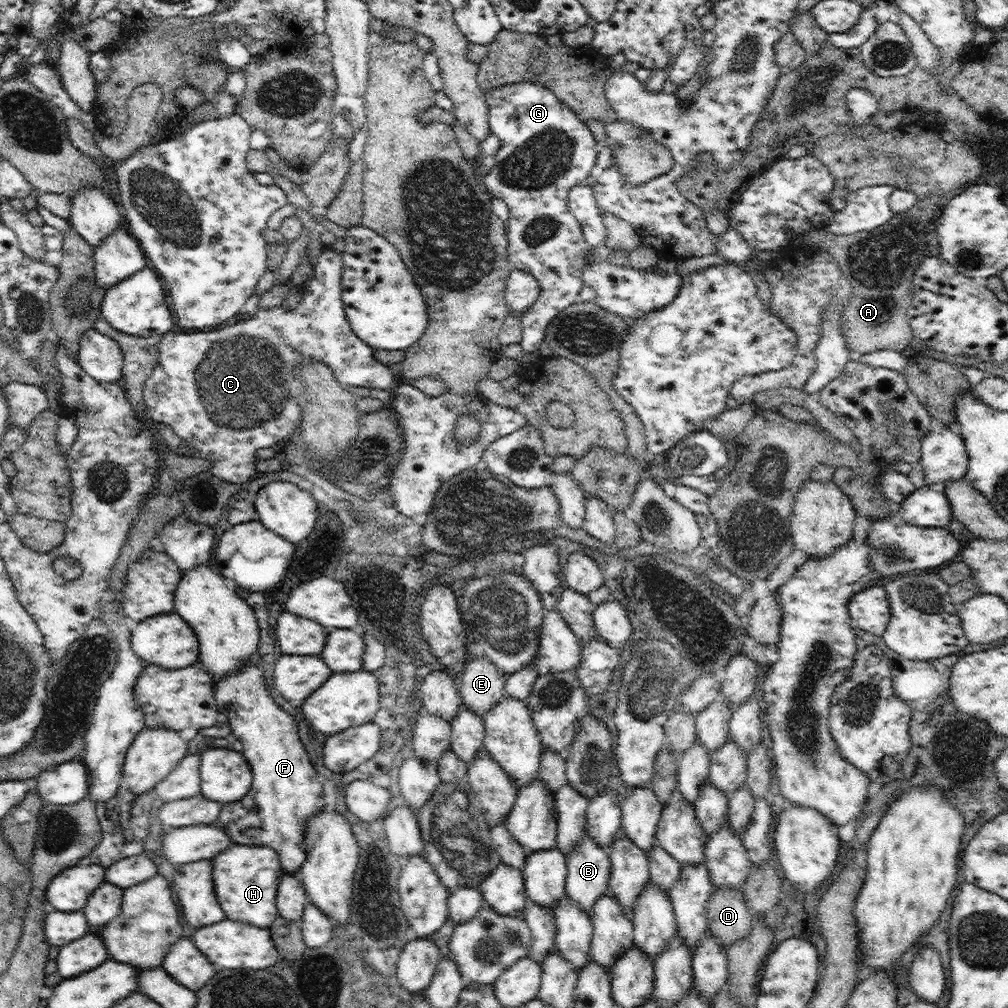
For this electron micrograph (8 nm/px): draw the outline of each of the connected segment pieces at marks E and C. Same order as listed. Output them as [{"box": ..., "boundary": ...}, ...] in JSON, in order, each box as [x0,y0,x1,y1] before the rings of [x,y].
[{"box":[459,655,508,718],"boundary":[[[484,655],[469,658],[460,673],[459,692],[464,706],[485,718],[485,714],[499,698],[506,696],[505,684],[508,677],[508,673],[500,670]]]},{"box":[143,248,394,487],"boundary":[[[323,248],[316,271],[308,284],[302,285],[304,299],[292,311],[285,307],[260,308],[252,318],[244,316],[232,325],[195,333],[167,332],[160,336],[158,360],[151,377],[144,382],[143,397],[149,418],[164,423],[186,442],[195,457],[214,461],[212,475],[240,487],[256,475],[256,451],[281,448],[284,440],[301,425],[300,399],[304,389],[296,378],[300,361],[316,359],[336,372],[344,387],[365,386],[394,391],[394,375],[389,365],[379,362],[375,349],[368,346],[349,325],[342,302],[343,258],[333,248]]]}]

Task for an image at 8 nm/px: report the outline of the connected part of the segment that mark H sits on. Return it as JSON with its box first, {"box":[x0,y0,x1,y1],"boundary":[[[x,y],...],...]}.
{"box":[214,843,283,928],"boundary":[[[234,843],[220,852],[214,858],[214,890],[222,910],[226,912],[226,918],[244,920],[254,926],[268,928],[279,915],[276,894],[283,871],[278,853],[267,846]]]}

